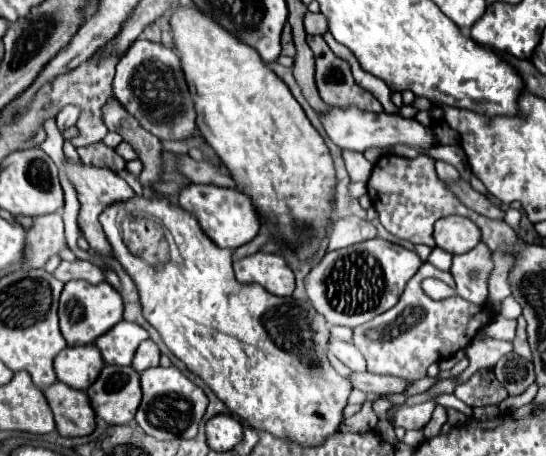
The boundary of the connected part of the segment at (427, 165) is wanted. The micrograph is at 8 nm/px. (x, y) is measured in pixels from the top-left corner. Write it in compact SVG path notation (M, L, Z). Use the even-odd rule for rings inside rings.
M396 154L380 156L378 162L374 164L372 176L368 180L368 194L372 198L374 208L380 214L382 226L390 234L394 234L402 240L410 240L412 244L426 244L432 248L434 246L434 236L432 236L434 222L438 218L450 216L450 214L460 214L460 216L466 216L472 222L476 222L478 228L482 230L482 242L488 244L492 250L496 250L504 242L506 244L516 242L514 230L504 220L488 220L486 216L480 216L478 212L466 208L444 186L444 182L440 182L440 178L436 176L436 170L434 170L434 160L428 156L418 156L414 160L402 158Z

